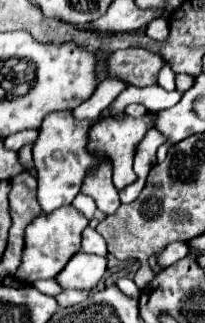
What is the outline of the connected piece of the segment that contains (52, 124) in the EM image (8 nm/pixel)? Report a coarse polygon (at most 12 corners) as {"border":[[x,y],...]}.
{"border":[[50,113],[34,143],[38,203],[50,213],[98,165],[88,127]]}

